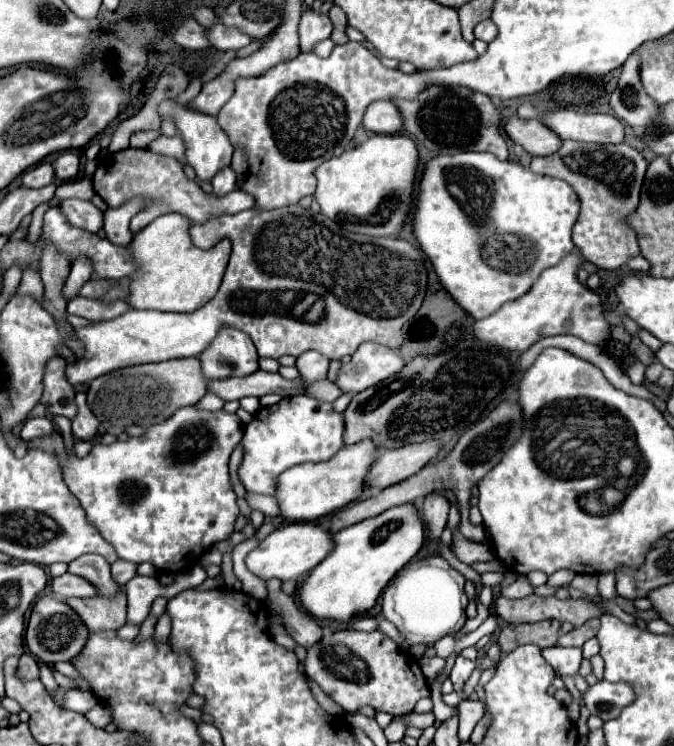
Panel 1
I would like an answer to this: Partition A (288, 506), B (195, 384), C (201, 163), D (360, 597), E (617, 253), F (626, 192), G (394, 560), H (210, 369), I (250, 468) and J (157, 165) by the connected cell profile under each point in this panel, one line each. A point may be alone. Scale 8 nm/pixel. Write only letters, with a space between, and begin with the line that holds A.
A
B
C
D G
E F
H
I
J

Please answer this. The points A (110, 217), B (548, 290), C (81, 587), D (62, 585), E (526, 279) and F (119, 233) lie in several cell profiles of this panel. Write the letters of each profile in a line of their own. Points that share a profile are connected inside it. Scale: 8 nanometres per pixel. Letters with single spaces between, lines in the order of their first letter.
A F
B
C D
E

